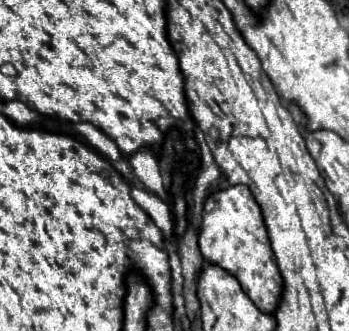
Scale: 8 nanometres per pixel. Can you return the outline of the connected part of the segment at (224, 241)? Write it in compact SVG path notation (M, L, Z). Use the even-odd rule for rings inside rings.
M246 185L226 187L206 199L198 243L204 259L234 275L242 285L242 291L262 313L272 315L278 309L284 281L276 265L276 257L270 249L262 211Z

